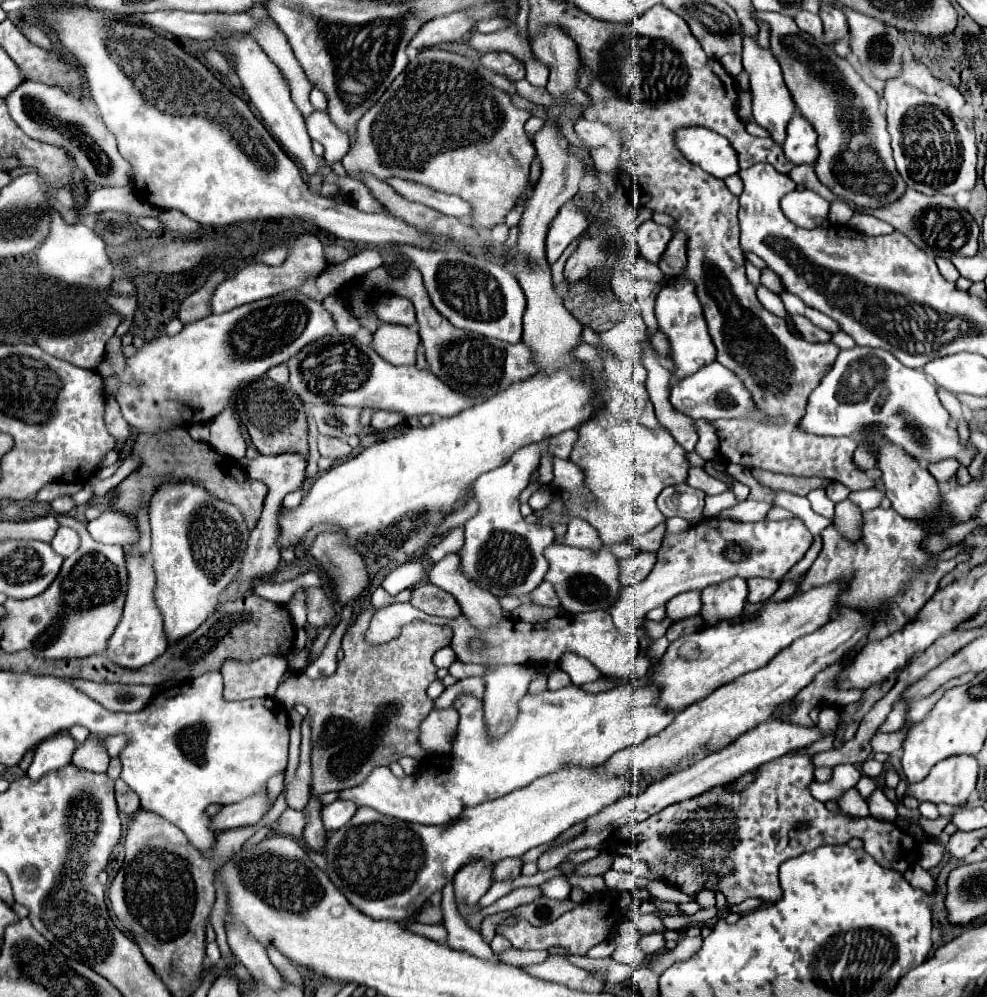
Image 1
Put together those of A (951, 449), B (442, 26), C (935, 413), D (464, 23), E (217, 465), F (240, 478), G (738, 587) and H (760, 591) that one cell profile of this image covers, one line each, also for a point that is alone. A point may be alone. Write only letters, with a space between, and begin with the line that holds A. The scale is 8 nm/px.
A C
B D
E F
G
H

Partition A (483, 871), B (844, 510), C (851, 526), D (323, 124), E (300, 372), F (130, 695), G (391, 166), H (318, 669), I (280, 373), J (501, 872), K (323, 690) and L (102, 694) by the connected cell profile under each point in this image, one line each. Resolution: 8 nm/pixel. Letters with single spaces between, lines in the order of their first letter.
A
B C
D
E
F L
G
H
I
J
K

